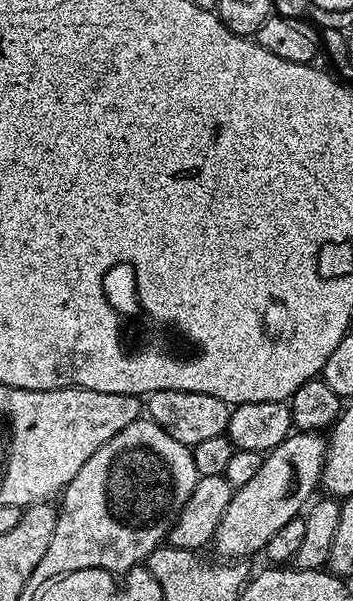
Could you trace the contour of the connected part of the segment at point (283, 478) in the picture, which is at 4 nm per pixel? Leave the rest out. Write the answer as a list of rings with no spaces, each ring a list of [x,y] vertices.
[[[298,431],[268,452],[256,477],[231,494],[228,509],[224,511],[212,540],[212,547],[222,554],[219,556],[230,561],[242,561],[250,557],[246,555],[265,552],[273,535],[283,525],[288,525],[288,521],[303,514],[304,508],[311,502],[310,494],[314,490],[317,492],[322,482],[326,445],[327,440],[321,434]]]

